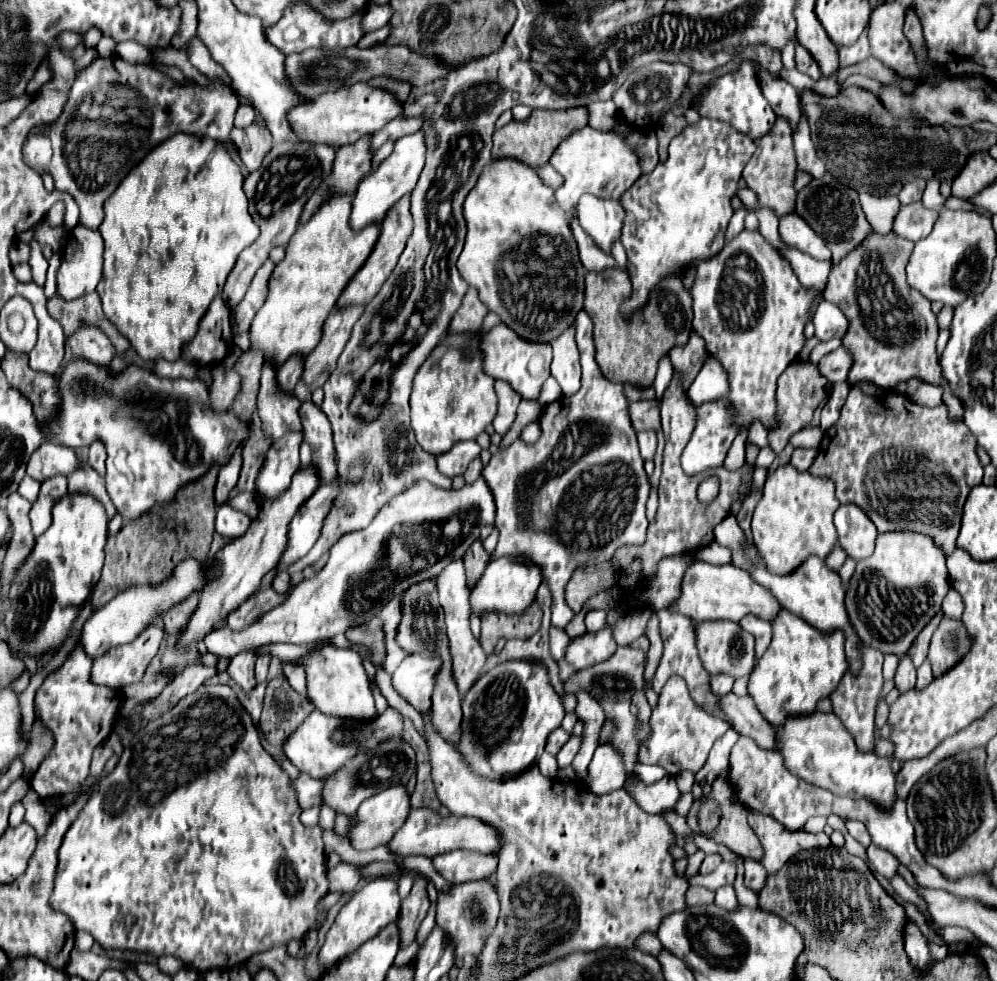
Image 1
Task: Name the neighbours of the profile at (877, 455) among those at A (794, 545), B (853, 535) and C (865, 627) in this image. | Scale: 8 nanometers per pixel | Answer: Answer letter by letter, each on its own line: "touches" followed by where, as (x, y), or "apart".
A: touches (833, 483)
B: touches (864, 514)
C: touches (918, 532)

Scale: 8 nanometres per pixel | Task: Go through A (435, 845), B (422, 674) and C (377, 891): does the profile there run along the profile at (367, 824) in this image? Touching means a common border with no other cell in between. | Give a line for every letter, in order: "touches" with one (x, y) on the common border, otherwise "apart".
A: touches (400, 827)
B: apart
C: apart

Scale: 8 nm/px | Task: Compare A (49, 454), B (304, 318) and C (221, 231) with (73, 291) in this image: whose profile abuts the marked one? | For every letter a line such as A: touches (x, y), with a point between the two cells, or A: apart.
A: apart
B: apart
C: touches (102, 258)

